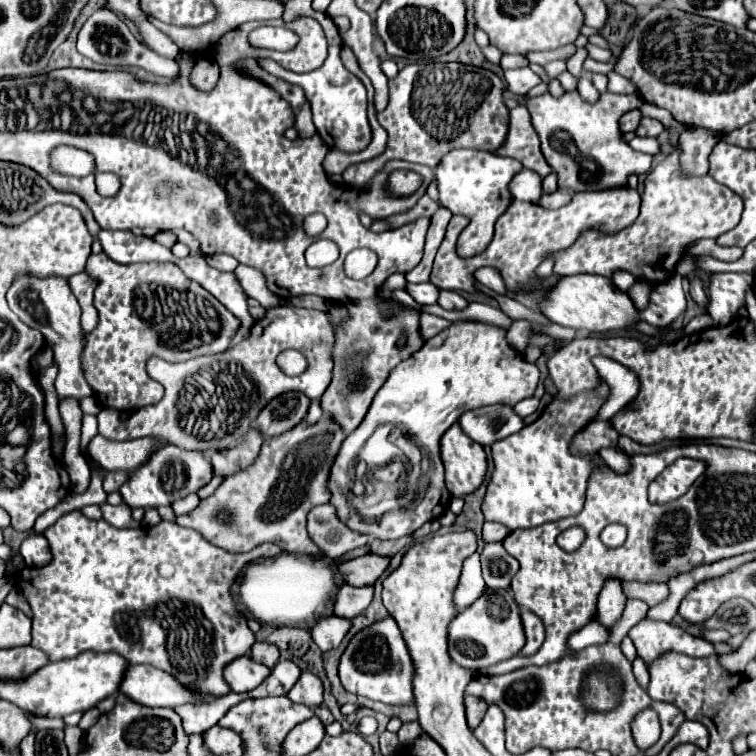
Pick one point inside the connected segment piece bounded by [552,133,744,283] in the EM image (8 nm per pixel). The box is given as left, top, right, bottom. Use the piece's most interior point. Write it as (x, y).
(675, 210)

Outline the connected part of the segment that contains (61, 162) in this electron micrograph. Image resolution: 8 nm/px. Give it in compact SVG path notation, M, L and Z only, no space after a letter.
M58 147L52 153L52 167L64 175L84 177L94 173L94 157L74 147Z

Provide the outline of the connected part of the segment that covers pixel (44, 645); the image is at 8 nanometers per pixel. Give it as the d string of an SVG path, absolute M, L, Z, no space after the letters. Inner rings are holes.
M70 511L62 515L54 525L44 531L50 549L52 561L44 567L26 567L18 575L18 587L24 591L32 611L32 647L44 651L50 661L70 659L82 651L116 651L126 657L130 663L148 663L158 669L172 673L182 685L192 687L194 691L208 691L214 699L230 693L228 683L222 677L224 667L250 651L256 637L248 627L244 613L236 609L232 599L232 585L240 571L260 557L276 557L280 549L272 543L264 543L250 553L234 555L224 549L218 549L204 541L194 529L180 527L178 523L158 523L154 527L140 529L116 529L104 519L94 521L84 517L80 511ZM174 603L174 619L178 631L184 633L182 643L182 665L170 661L166 647L168 633L160 623L160 607Z

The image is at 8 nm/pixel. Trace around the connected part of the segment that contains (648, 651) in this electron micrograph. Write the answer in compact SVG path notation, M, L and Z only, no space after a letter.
M640 621L628 631L628 637L632 639L638 657L650 665L656 661L656 657L662 657L664 653L676 651L690 657L708 657L714 655L714 647L708 641L690 637L678 627L672 627L664 621Z

